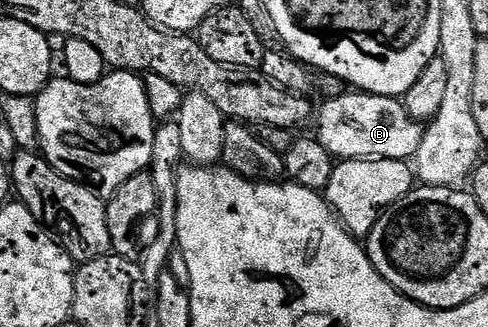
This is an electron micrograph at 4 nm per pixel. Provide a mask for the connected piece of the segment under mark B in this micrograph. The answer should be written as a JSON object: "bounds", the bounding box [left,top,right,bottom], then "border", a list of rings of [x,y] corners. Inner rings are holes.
{"bounds":[317,93,423,161],"border":[[[350,93],[354,95],[338,95],[330,99],[322,108],[317,108],[318,142],[328,149],[328,153],[335,160],[345,161],[348,159],[400,159],[409,160],[416,153],[416,149],[422,140],[423,124],[412,118],[407,113],[405,106],[397,98],[388,95],[367,95],[365,93]]]}

